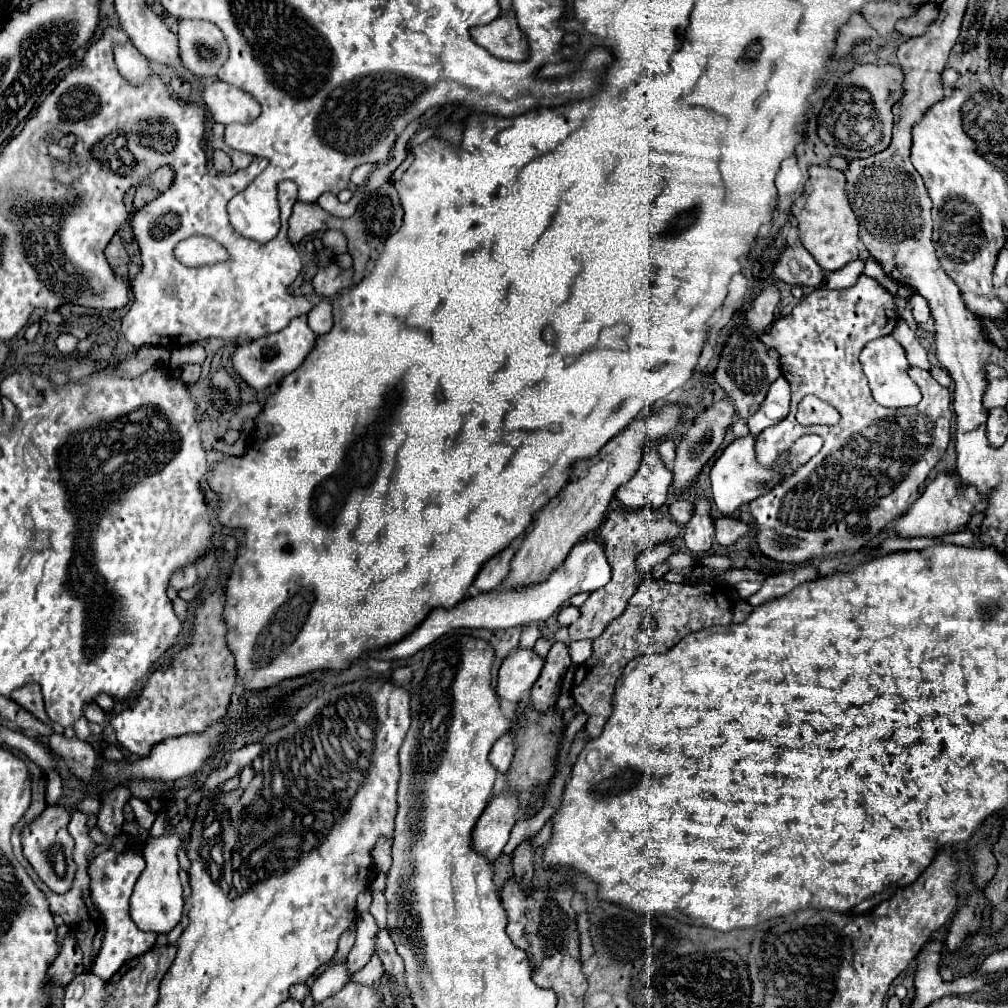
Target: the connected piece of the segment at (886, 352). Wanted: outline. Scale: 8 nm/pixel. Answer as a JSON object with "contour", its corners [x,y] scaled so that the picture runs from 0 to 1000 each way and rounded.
{"contour":[[[882,333],[876,335],[868,335],[864,339],[860,339],[860,343],[854,347],[854,363],[856,369],[862,377],[866,395],[880,405],[900,405],[900,403],[908,403],[914,399],[914,389],[912,385],[906,381],[906,377],[900,373],[902,367],[902,359],[898,355],[898,347],[892,339],[888,339]]]}

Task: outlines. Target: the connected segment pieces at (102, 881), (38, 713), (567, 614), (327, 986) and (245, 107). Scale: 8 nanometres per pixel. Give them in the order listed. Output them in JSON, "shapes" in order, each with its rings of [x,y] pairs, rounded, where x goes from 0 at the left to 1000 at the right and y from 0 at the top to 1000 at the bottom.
{"shapes":[[[[104,843],[104,845],[96,847],[88,857],[90,893],[96,899],[100,911],[104,915],[102,937],[100,937],[100,942],[98,942],[96,950],[92,952],[90,964],[100,968],[104,974],[118,962],[118,958],[122,954],[144,946],[156,935],[156,927],[138,923],[128,909],[128,889],[130,889],[132,879],[134,879],[138,867],[142,865],[142,861],[144,861],[144,853],[142,853],[142,847],[138,843],[126,843],[126,845]]],[[[27,679],[25,683],[19,683],[11,688],[11,694],[15,694],[19,700],[23,700],[27,706],[31,706],[37,714],[41,714],[44,718],[51,715],[45,708],[43,702],[43,690],[41,690],[41,683],[37,679]]],[[[561,601],[557,607],[555,607],[555,617],[557,621],[564,621],[566,617],[570,617],[574,613],[574,603],[572,601]]],[[[332,956],[332,958],[326,958],[314,972],[313,976],[309,978],[309,990],[311,994],[317,995],[326,990],[330,984],[334,984],[338,978],[344,976],[344,960],[342,956]]],[[[219,79],[201,85],[201,101],[211,119],[219,123],[249,121],[257,115],[259,109],[249,93]]]]}

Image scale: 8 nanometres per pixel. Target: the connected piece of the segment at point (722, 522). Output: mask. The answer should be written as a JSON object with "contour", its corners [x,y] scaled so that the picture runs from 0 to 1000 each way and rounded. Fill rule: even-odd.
{"contour":[[[717,512],[717,514],[711,514],[711,518],[709,518],[709,536],[717,542],[729,540],[741,528],[743,528],[743,520],[735,518],[731,514]]]}

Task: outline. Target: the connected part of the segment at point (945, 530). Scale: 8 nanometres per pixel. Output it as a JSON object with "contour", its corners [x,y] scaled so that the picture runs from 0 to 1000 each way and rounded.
{"contour":[[[932,468],[932,472],[924,480],[920,480],[916,492],[910,494],[906,502],[896,512],[890,514],[888,528],[892,534],[922,534],[922,532],[932,534],[932,532],[953,528],[963,516],[967,502],[977,496],[979,496],[977,490],[973,490],[969,484],[953,480],[941,468]]]}

